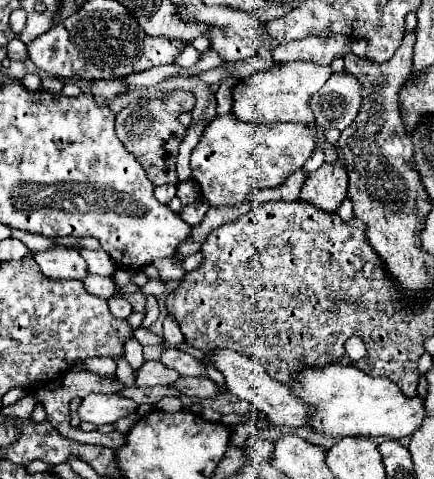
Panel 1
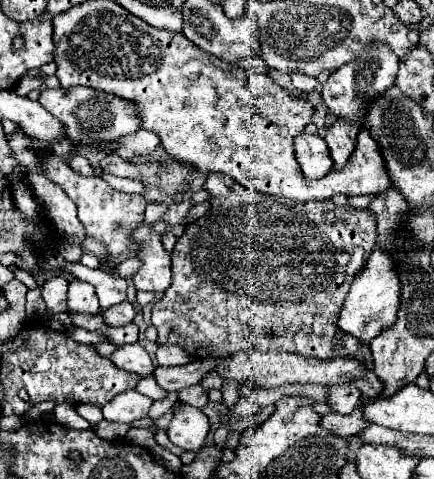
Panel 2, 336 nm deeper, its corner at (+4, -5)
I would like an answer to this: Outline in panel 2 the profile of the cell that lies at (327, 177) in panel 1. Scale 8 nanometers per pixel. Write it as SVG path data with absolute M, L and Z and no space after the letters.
M336 118L336 122L324 132L324 140L330 148L332 160L334 160L334 170L344 166L356 148L356 136L358 136L360 124Z

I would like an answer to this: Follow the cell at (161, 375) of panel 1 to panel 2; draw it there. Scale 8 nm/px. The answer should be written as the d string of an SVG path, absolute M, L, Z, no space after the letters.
M188 386L184 390L178 392L178 400L182 400L184 404L190 404L190 406L196 406L196 408L204 408L208 404L208 392L202 388L202 386Z

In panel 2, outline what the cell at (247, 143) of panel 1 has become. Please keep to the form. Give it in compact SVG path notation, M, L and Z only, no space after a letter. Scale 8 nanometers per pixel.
M300 134L294 140L296 160L300 162L300 168L306 178L322 178L332 170L332 158L328 144L318 134Z

